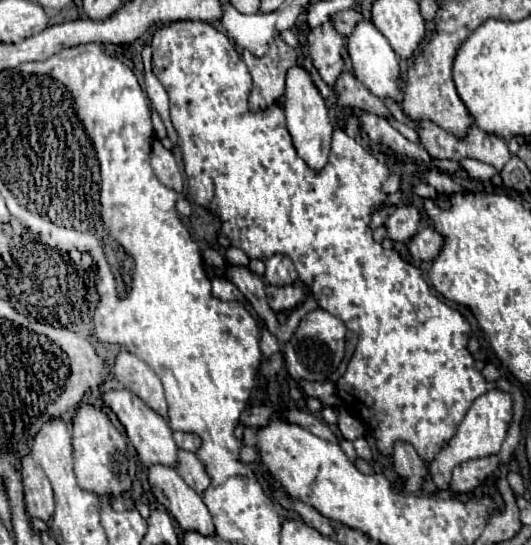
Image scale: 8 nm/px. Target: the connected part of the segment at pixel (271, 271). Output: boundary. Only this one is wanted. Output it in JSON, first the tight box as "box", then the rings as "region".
{"box":[265,254,299,286],"region":[[[275,254],[271,256],[267,262],[265,262],[267,270],[265,270],[265,280],[267,284],[273,284],[273,286],[289,286],[289,284],[295,284],[299,278],[297,278],[297,270],[291,262],[289,256],[283,256],[283,254]]]}

